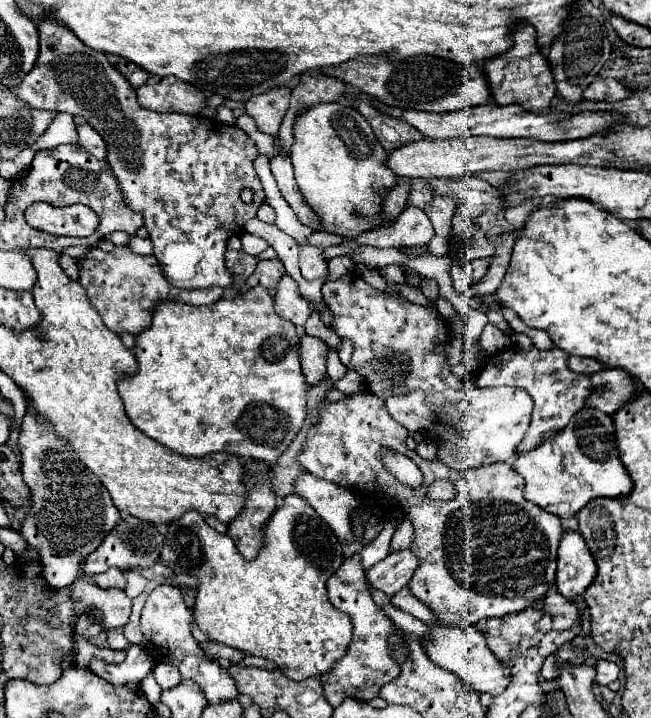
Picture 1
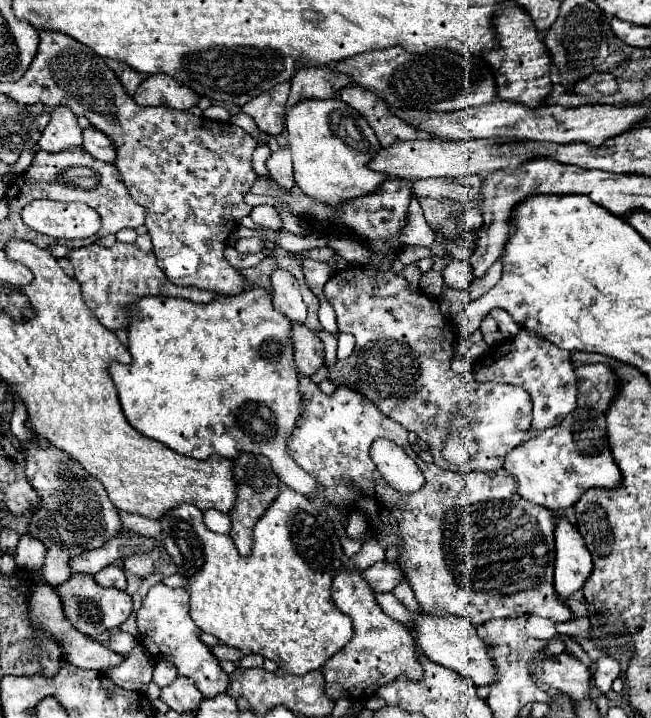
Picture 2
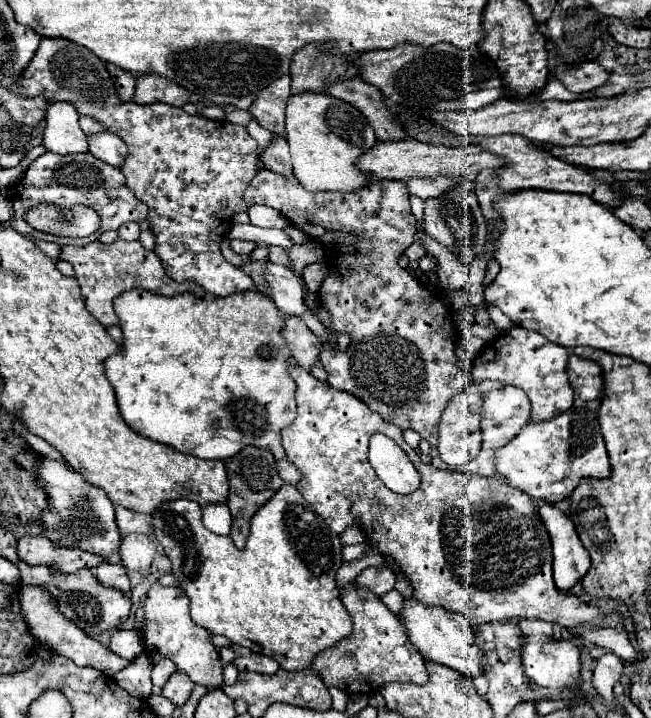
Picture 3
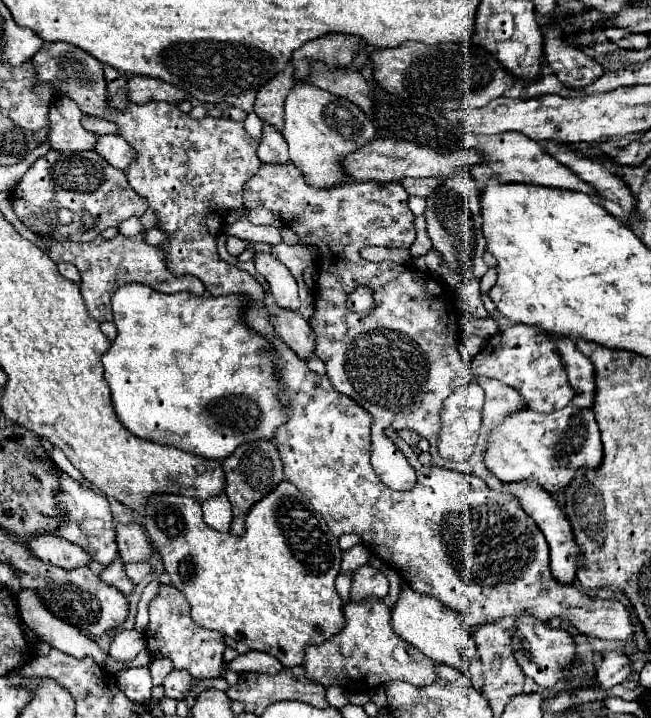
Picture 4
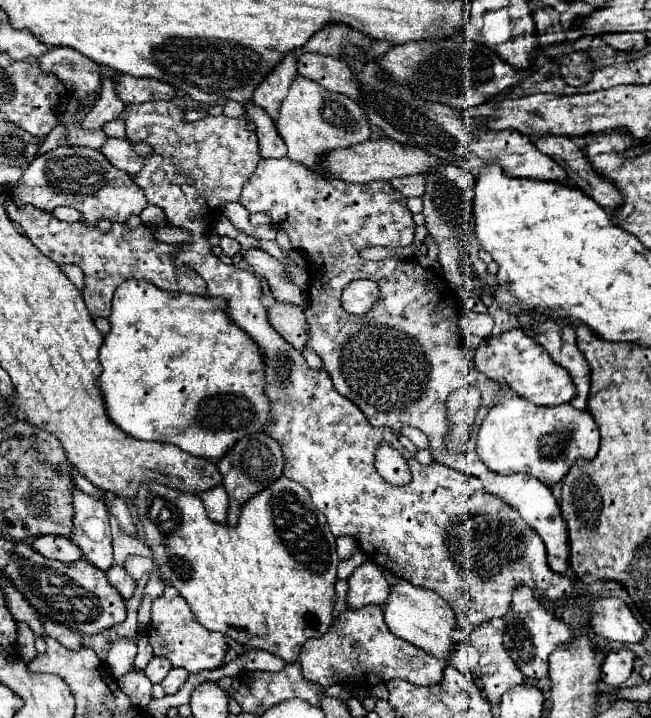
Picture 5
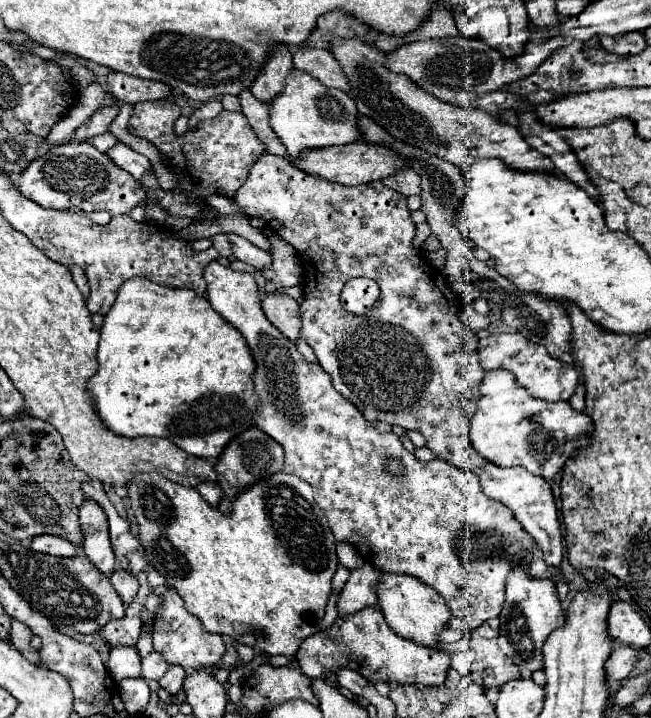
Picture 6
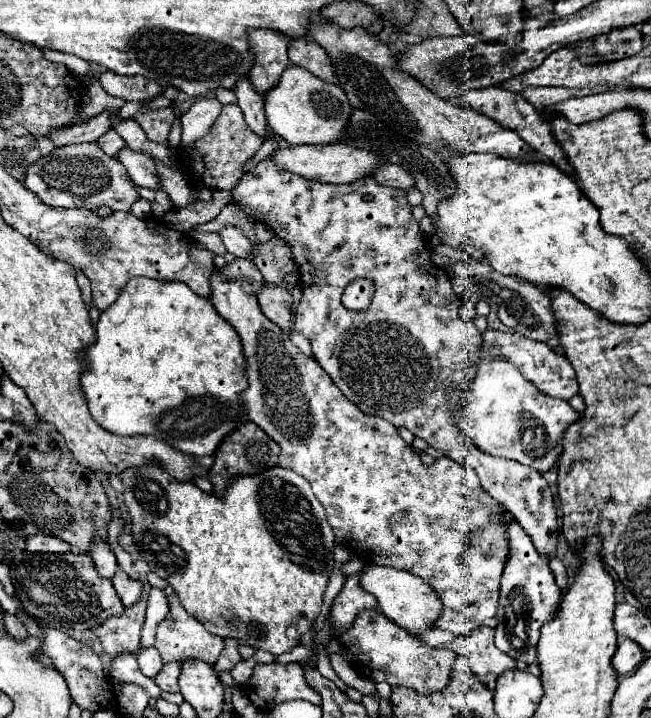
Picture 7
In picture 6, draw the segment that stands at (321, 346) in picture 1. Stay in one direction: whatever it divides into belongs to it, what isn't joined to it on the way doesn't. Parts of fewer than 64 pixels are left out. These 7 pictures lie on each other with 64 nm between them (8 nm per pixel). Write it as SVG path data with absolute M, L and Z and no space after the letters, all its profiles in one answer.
M272 292L262 300L262 308L266 318L294 344L300 340L300 306L294 298L282 296L278 292Z

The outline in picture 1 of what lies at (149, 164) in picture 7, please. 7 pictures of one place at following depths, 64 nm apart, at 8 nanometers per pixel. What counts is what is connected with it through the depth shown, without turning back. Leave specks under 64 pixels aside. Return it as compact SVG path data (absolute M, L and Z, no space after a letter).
M90 124L76 126L76 132L78 132L78 144L86 152L90 152L92 156L96 156L98 160L104 160L106 158L106 144L98 136L98 132L94 132L94 128L90 128Z

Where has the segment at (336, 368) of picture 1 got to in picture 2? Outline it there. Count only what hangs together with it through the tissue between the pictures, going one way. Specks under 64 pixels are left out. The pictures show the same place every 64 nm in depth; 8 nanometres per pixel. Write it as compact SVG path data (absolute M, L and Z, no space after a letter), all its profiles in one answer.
M325 330L316 331L315 334L324 344L325 366L329 367L337 361L337 338Z

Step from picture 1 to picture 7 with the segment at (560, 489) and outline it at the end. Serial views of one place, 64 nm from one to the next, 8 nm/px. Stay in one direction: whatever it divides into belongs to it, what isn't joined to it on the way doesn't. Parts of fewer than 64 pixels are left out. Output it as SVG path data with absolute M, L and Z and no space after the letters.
M480 358L478 374L468 398L470 404L456 404L454 412L470 442L486 454L516 460L536 472L548 472L558 464L562 436L574 420L580 420L580 414L566 400L542 396L538 388L524 380L520 370L506 360Z

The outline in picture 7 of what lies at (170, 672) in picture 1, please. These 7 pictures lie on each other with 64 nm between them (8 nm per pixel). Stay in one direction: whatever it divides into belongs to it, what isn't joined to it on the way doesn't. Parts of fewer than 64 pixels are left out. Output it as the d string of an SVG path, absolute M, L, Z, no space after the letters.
M144 648L144 650L140 650L138 664L140 664L142 674L148 676L148 678L154 678L162 670L162 666L164 666L156 648Z

